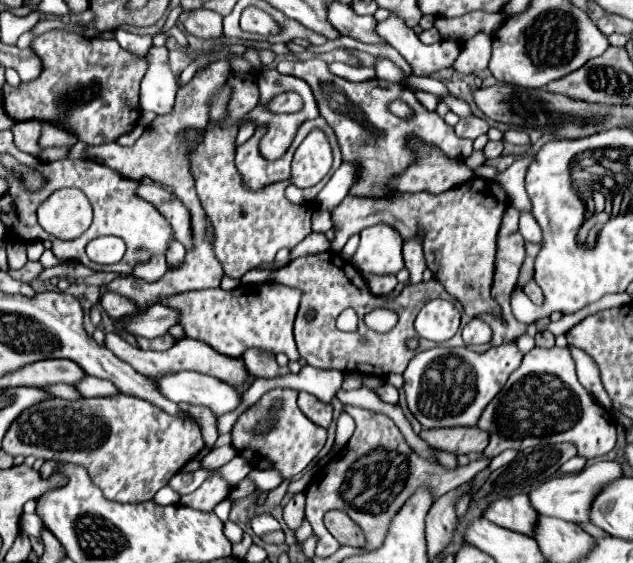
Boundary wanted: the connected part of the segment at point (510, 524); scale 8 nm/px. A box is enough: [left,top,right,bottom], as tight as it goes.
[482,495,538,535]

